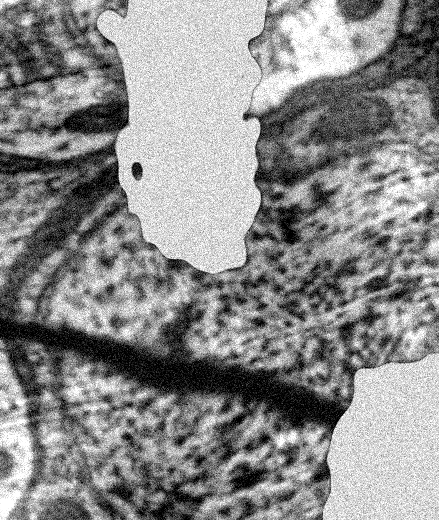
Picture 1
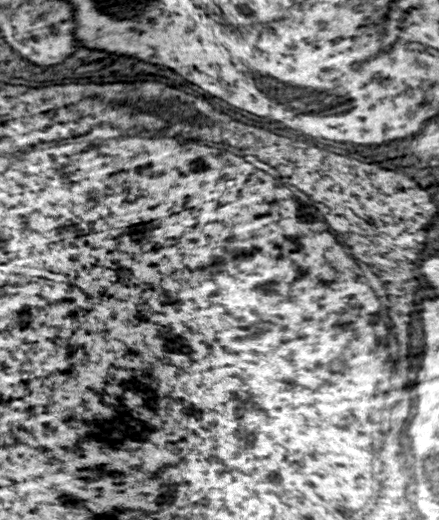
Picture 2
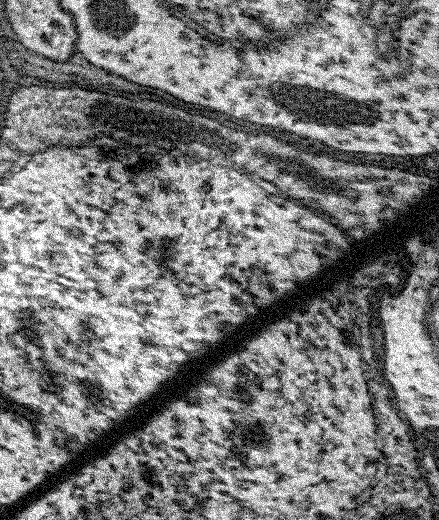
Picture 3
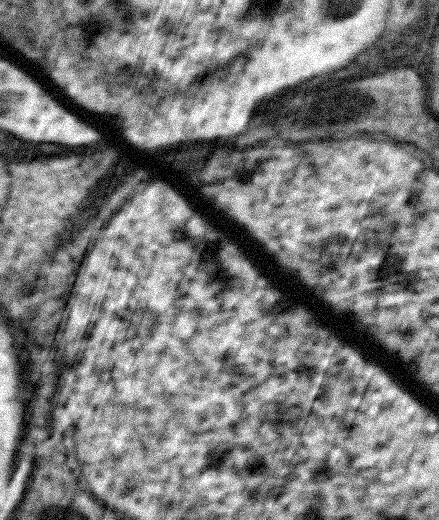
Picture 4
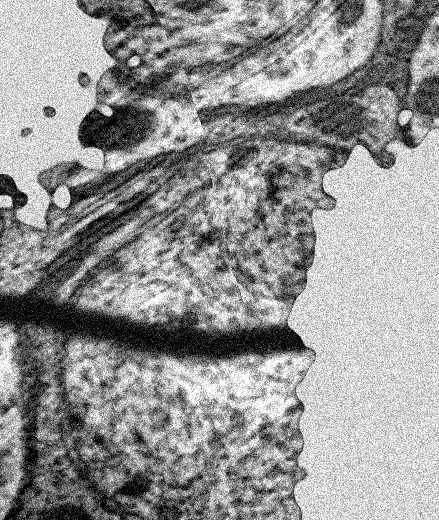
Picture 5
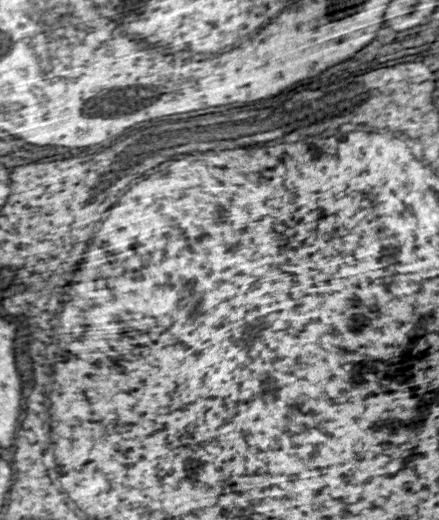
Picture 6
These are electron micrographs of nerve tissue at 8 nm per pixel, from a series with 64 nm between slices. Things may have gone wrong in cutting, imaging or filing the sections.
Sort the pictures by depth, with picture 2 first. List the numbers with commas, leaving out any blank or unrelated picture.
2, 3, 6, 4, 1, 5

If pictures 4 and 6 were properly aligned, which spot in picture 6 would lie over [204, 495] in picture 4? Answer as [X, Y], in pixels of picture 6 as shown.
[181, 506]

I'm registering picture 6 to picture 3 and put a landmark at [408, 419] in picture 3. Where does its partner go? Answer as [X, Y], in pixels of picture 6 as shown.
[17, 428]

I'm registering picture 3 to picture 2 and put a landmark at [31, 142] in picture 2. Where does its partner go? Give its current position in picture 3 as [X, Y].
[47, 143]

